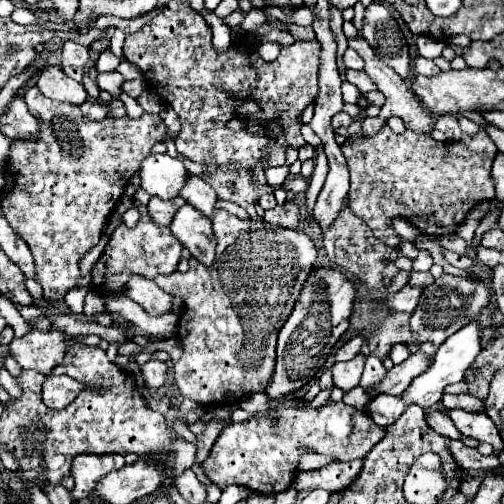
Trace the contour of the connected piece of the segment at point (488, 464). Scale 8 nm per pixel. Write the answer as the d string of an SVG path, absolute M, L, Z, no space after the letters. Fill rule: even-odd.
M458 440L450 444L450 452L452 452L456 464L462 466L466 472L472 472L472 474L492 472L492 470L496 470L500 466L500 462L498 462L498 458L494 454L484 456L476 448L468 448L464 442L458 442Z

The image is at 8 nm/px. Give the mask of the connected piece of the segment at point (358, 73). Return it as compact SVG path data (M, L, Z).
M346 70L346 80L354 84L360 92L370 92L374 90L374 82L366 76L364 70Z

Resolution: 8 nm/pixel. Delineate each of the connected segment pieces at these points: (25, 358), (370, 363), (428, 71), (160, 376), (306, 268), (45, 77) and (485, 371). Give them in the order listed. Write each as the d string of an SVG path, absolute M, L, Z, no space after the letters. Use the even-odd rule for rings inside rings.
M34 330L22 338L14 338L10 344L14 360L24 370L36 370L40 374L50 374L50 370L64 360L66 336L56 330L40 332Z
M368 356L366 358L366 366L364 366L364 374L362 374L362 380L360 380L360 386L366 390L366 388L378 384L378 380L382 380L384 374L386 374L384 364L376 356Z
M416 56L416 58L414 58L414 70L416 70L418 74L424 74L424 76L434 76L434 74L440 72L440 68L438 68L432 60L426 60L426 58L422 58L422 56Z
M148 360L146 364L140 366L140 370L142 370L142 378L150 390L162 388L168 378L168 366L158 360Z
M300 230L282 232L282 240L298 240L298 244L294 244L294 252L298 252L298 284L304 284L310 272L314 270L314 262L318 256L314 242L310 240L310 236L306 236Z
M46 66L38 72L36 86L40 92L52 100L68 102L68 104L82 104L88 98L84 86L72 78L68 78L60 66Z
M484 346L482 352L476 356L474 364L466 370L464 380L458 382L458 384L452 384L450 388L446 388L446 392L448 394L468 392L468 394L474 394L480 400L484 400L488 396L488 386L490 386L490 380L492 380L496 370L498 368L486 368L486 346Z

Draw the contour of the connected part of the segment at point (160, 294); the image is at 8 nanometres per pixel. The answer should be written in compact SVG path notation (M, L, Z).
M132 276L124 294L138 302L144 310L156 310L158 316L172 310L172 296L158 288L154 280L146 280L144 276Z

